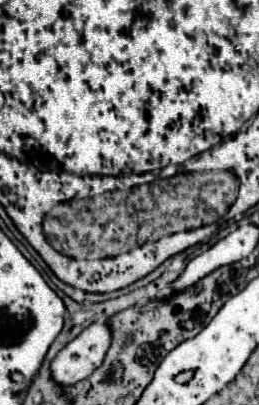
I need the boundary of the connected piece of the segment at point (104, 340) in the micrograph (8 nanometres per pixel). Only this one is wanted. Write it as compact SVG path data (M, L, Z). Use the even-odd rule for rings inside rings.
M95 321L85 327L69 345L65 345L51 363L53 379L61 385L83 381L101 363L111 345L111 327L105 321Z

